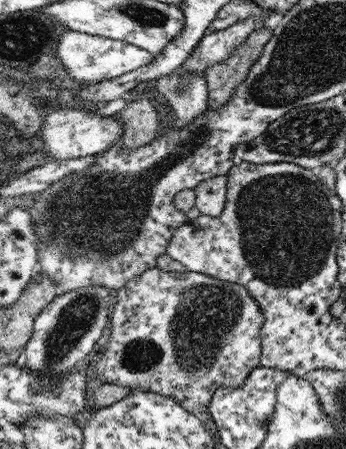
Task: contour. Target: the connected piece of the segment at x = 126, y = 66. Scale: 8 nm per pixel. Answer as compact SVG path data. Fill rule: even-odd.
M72 30L62 35L60 45L57 47L57 56L60 57L67 72L81 86L111 80L131 71L136 71L152 63L155 58L149 51L140 49L136 45L130 45L126 41L108 39Z

